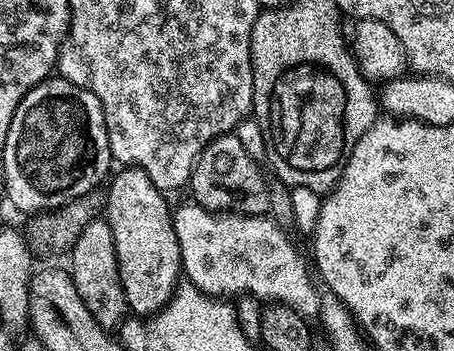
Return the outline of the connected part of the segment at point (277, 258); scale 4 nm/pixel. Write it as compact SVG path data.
M192 201L186 203L186 207L173 211L173 228L181 246L184 276L200 291L214 297L238 297L249 292L262 301L286 303L306 317L316 316L320 312L322 298L319 297L296 247L285 236L280 225L272 223L277 221L269 217L246 217L240 213L214 213L198 207Z

